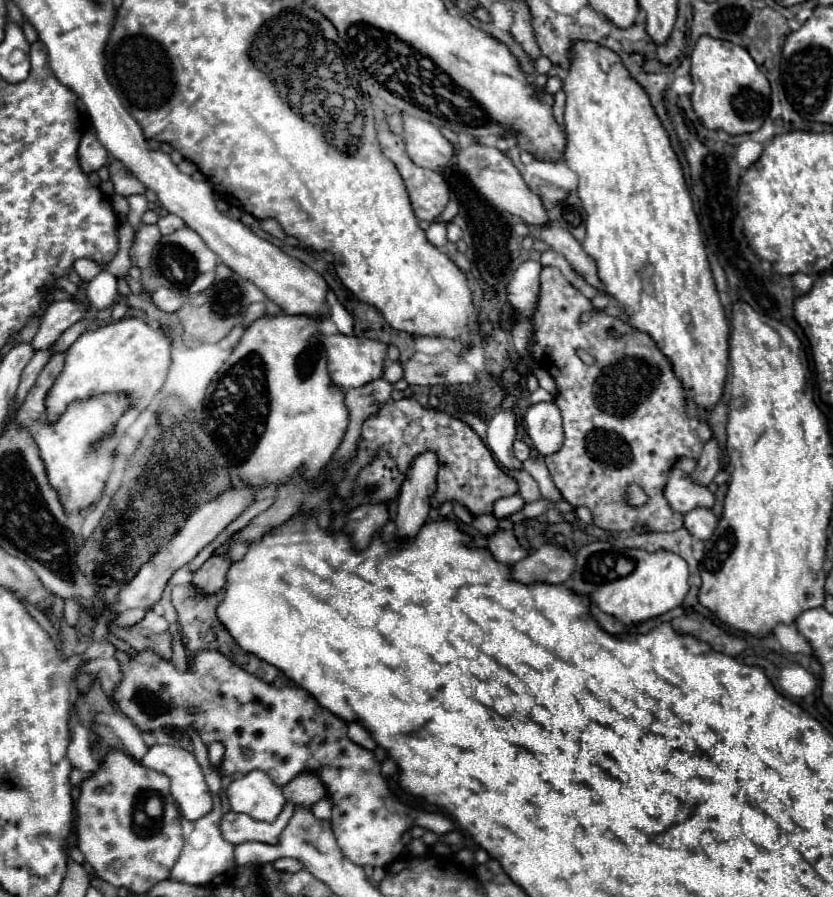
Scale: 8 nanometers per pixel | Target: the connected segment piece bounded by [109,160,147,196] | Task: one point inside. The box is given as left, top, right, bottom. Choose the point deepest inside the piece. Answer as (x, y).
(126, 184)

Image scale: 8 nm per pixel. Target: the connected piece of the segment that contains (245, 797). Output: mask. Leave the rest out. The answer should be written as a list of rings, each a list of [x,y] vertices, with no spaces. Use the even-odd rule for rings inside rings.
[[[261,770],[235,778],[227,786],[227,798],[233,812],[243,812],[263,822],[273,822],[285,806],[281,788],[275,786]]]

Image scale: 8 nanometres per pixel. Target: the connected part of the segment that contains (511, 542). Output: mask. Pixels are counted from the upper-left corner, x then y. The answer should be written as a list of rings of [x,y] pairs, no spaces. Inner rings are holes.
[[[499,526],[497,532],[489,538],[485,550],[501,564],[507,564],[507,566],[513,566],[517,564],[519,560],[523,560],[527,556],[527,552],[523,548],[519,548],[519,542],[513,534],[513,530],[509,528],[503,528]]]

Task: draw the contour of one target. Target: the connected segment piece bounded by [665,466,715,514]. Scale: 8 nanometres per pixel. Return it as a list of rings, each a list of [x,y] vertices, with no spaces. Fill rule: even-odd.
[[[673,466],[669,470],[667,486],[665,486],[665,498],[669,506],[681,514],[693,510],[693,508],[711,508],[715,502],[715,496],[705,488],[695,484],[683,470]]]

